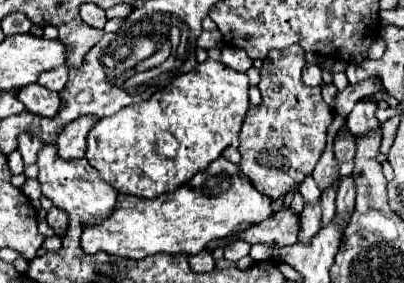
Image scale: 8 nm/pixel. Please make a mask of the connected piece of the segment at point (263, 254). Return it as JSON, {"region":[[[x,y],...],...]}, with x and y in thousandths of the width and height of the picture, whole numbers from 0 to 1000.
{"region":[[[629,862],[621,869],[616,905],[631,922],[653,922],[671,912],[673,873],[656,862]]]}

